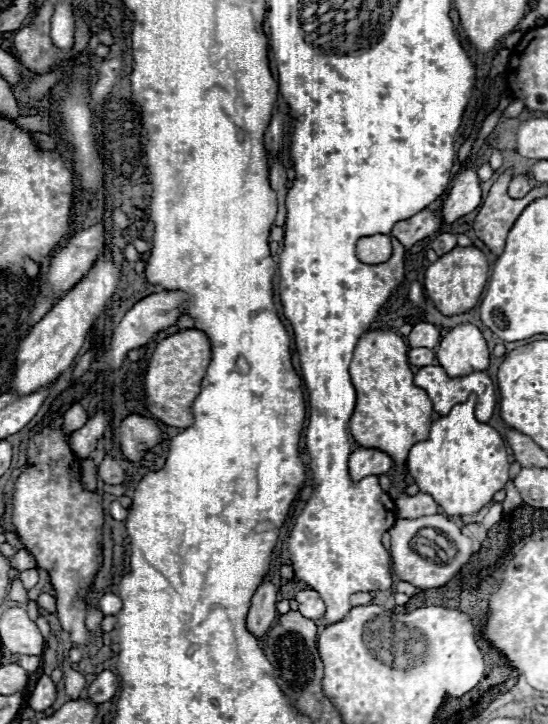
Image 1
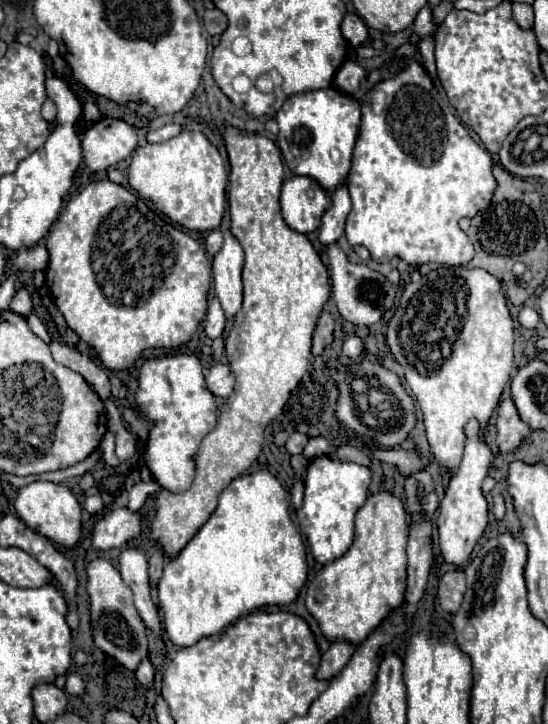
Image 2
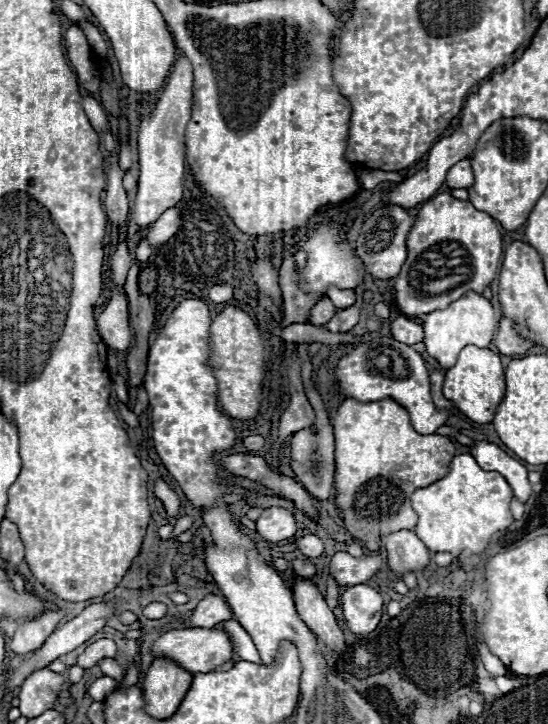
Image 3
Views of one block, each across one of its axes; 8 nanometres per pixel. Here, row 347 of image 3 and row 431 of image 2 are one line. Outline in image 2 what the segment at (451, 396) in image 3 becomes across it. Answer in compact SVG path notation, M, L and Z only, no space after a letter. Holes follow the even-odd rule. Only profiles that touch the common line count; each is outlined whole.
M472 420L466 426L466 436L468 436L468 442L466 442L462 464L450 480L450 486L446 490L444 500L440 502L440 512L436 518L442 556L448 564L454 564L458 568L464 568L468 564L468 556L488 524L488 502L482 494L482 480L488 476L488 468L492 462L490 448L484 442L480 442L480 438L478 438L478 422L476 420Z

